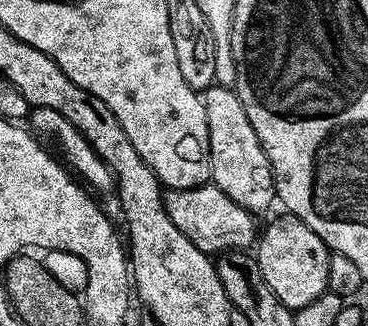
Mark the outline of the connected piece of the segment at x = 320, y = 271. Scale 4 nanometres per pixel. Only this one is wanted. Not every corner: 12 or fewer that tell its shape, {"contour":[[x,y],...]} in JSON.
{"contour":[[282,215],[257,241],[259,270],[289,310],[328,292],[331,250]]}

